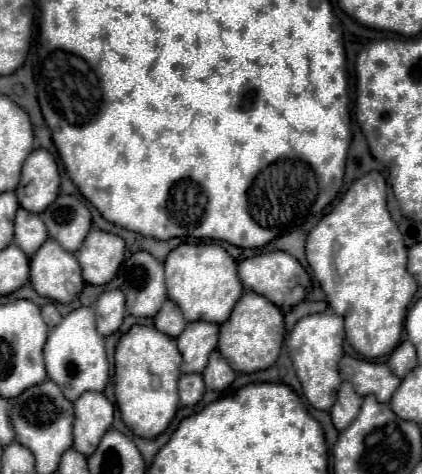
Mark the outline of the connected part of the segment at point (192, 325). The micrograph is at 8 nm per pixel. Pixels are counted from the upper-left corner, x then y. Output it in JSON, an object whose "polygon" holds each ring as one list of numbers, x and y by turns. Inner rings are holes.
{"polygon":[[189,322,183,334,177,338,179,352,183,356,181,372,191,374,191,372,203,372,207,366,209,354,217,346,217,334,219,326,211,322]]}

